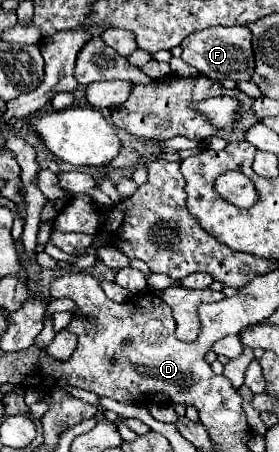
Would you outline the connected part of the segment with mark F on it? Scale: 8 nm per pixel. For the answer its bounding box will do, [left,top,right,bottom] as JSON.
[182,26,254,80]

